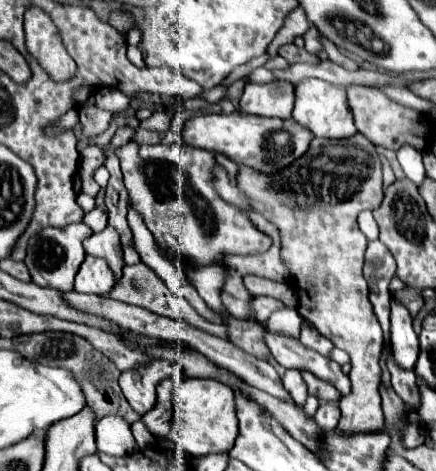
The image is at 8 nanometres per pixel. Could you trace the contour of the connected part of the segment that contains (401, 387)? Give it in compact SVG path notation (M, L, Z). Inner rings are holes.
M390 356L390 374L392 374L392 388L394 392L412 408L420 408L420 388L416 384L416 374L414 372L402 372Z

